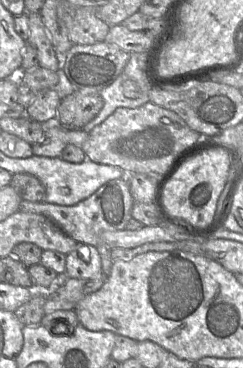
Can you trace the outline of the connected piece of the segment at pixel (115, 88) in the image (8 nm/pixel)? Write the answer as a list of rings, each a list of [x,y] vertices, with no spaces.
[[[122,73],[112,84],[99,92],[103,98],[104,105],[96,117],[83,127],[83,130],[89,132],[92,128],[109,117],[117,108],[137,108],[149,102],[150,98],[148,93],[150,88],[145,88],[145,90],[142,91],[141,96],[135,99],[127,98],[123,94],[123,83],[128,79],[129,78]]]

